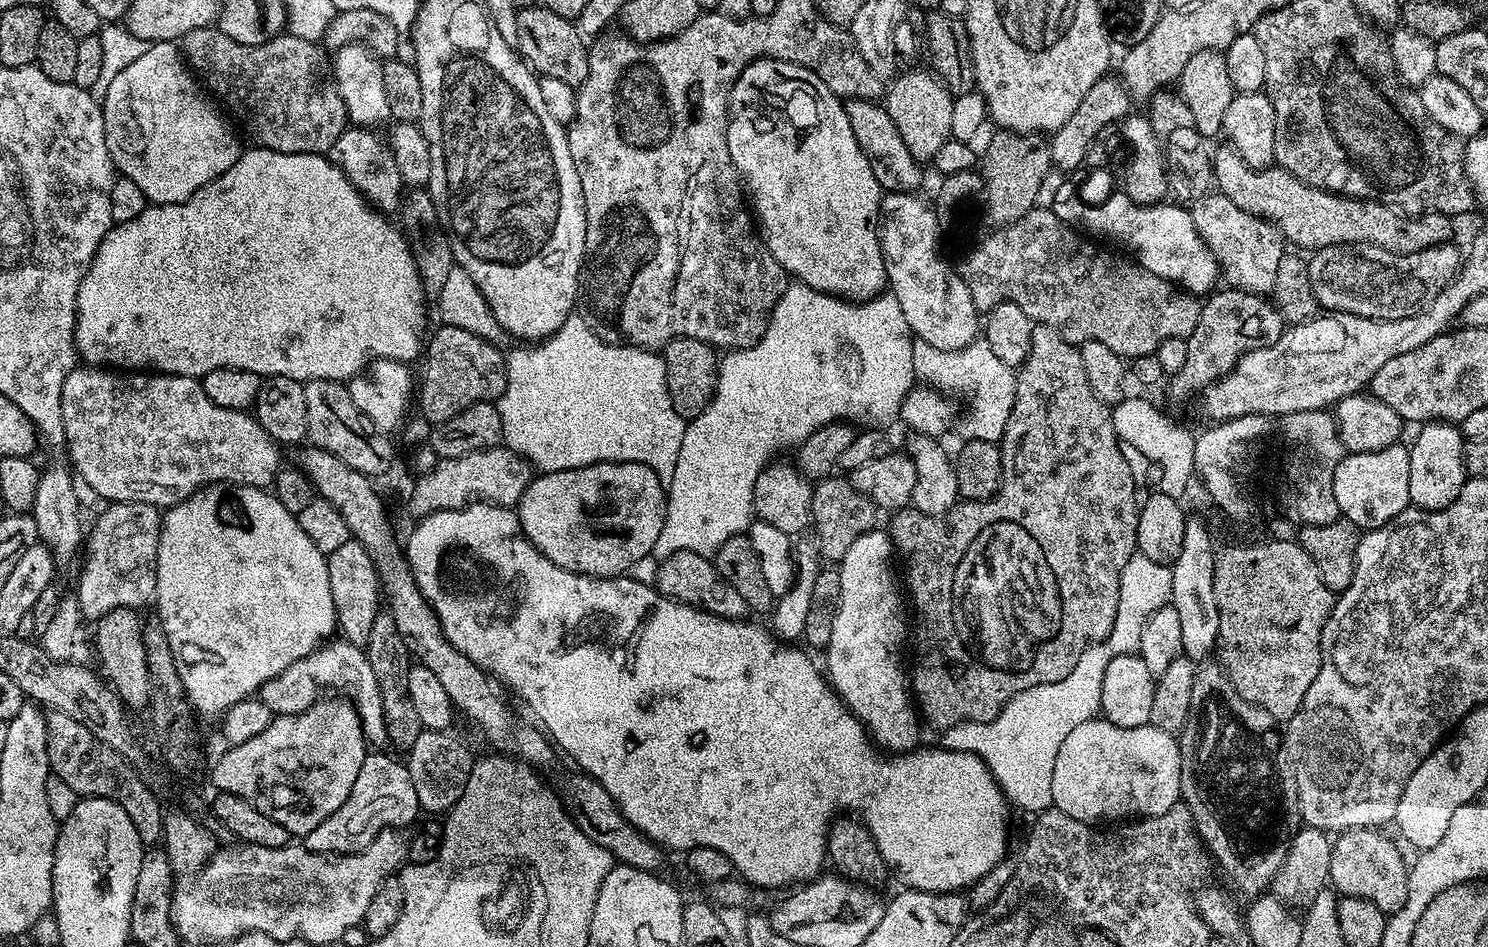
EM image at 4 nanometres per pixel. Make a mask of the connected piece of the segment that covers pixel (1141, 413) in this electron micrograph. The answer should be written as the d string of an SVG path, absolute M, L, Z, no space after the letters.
M1127 395L1112 408L1112 421L1115 434L1121 443L1131 444L1139 450L1153 465L1160 466L1162 476L1159 491L1177 499L1184 494L1194 478L1194 446L1196 439L1193 432L1168 420L1148 399Z

